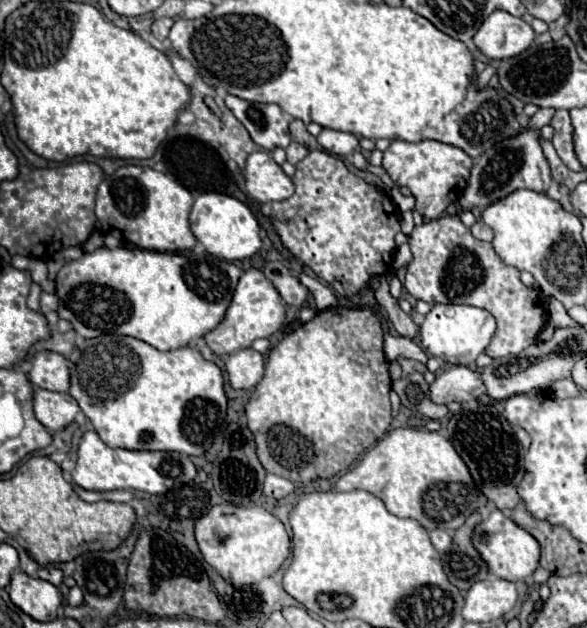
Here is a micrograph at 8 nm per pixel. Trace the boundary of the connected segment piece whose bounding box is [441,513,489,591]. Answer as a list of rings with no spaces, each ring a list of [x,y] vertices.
[[[479,513],[467,517],[465,525],[459,527],[453,535],[453,547],[441,555],[443,569],[449,581],[461,591],[467,591],[471,585],[487,579],[489,575],[487,563],[481,559],[479,551],[475,551],[471,543],[471,531],[479,521],[481,521]]]

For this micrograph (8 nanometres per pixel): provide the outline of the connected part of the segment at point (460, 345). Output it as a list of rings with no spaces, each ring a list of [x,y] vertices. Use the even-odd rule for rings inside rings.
[[[435,305],[421,325],[423,349],[451,365],[471,365],[495,335],[495,319],[489,311],[471,305]]]

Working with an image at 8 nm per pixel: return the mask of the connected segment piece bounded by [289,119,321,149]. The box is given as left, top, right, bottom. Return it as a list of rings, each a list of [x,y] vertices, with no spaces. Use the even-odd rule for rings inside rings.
[[[293,119],[293,121],[289,123],[289,133],[291,133],[291,139],[293,139],[293,141],[305,145],[307,149],[321,149],[319,143],[317,143],[317,139],[307,131],[307,127],[305,127],[303,121]]]

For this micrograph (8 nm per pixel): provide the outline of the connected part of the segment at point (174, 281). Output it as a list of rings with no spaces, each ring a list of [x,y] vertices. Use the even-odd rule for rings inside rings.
[[[101,247],[67,263],[55,277],[55,293],[59,295],[59,317],[67,319],[81,337],[97,337],[103,331],[111,331],[117,335],[137,337],[155,349],[169,351],[187,347],[191,339],[203,337],[223,321],[239,277],[241,269],[237,265],[209,253],[203,255],[203,261],[191,261],[181,253]]]

